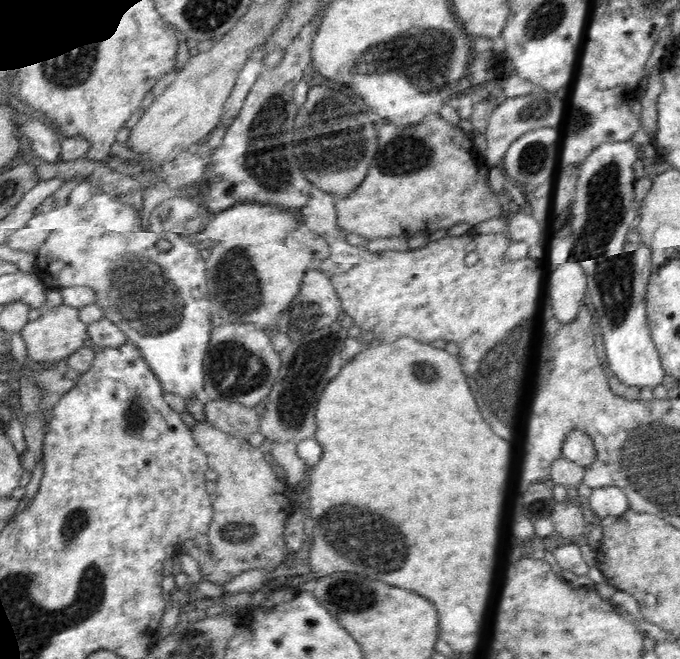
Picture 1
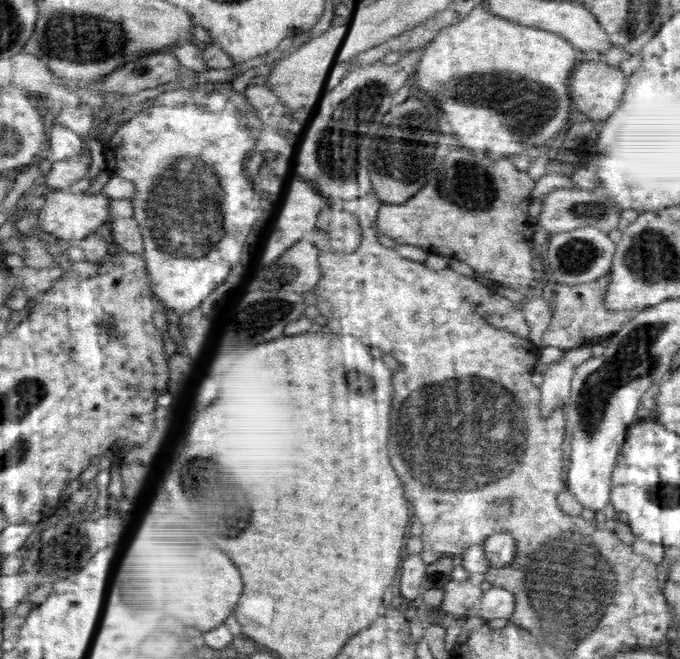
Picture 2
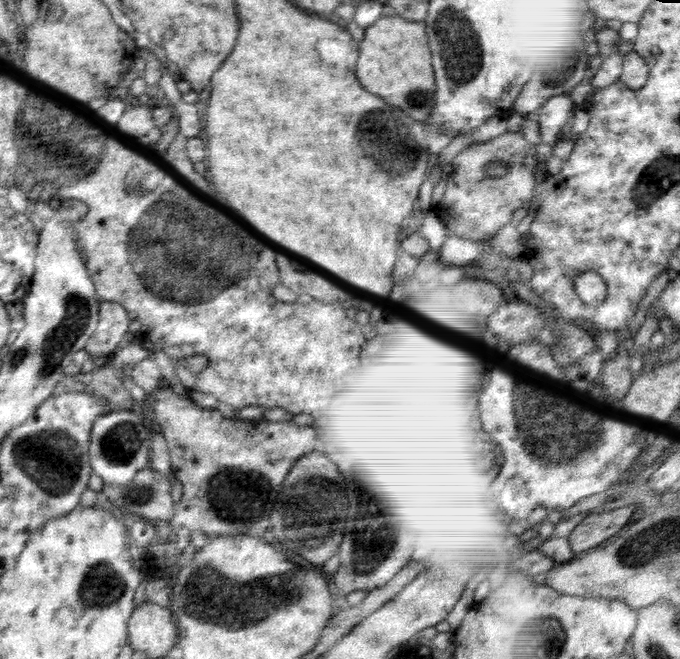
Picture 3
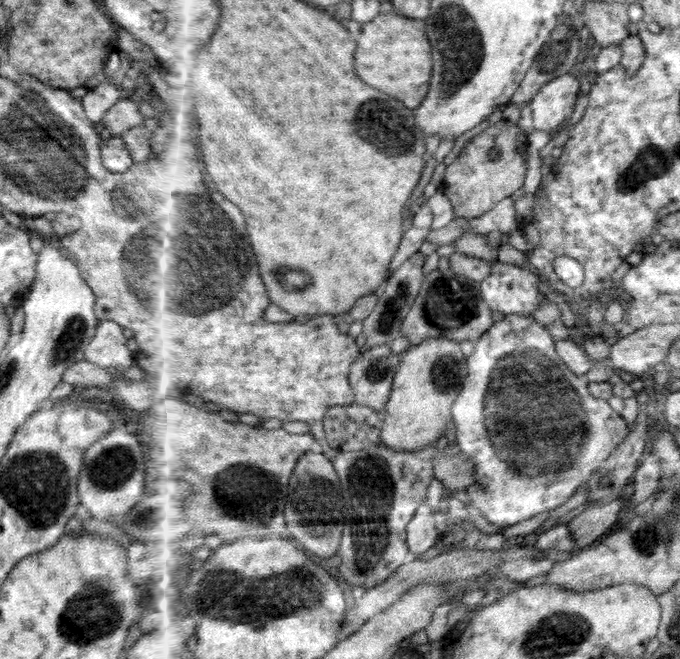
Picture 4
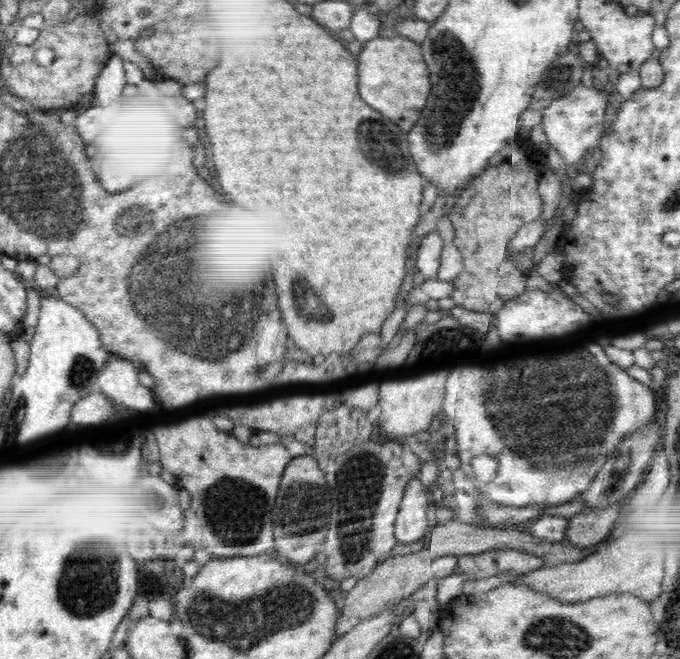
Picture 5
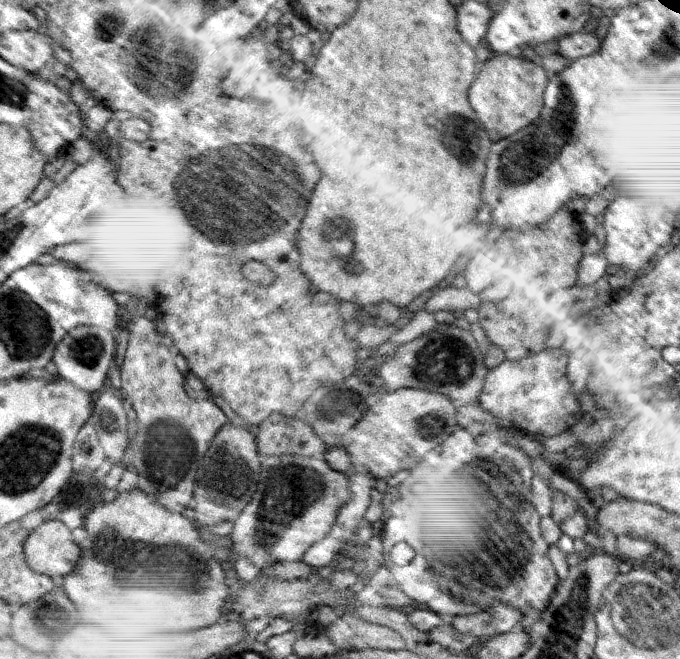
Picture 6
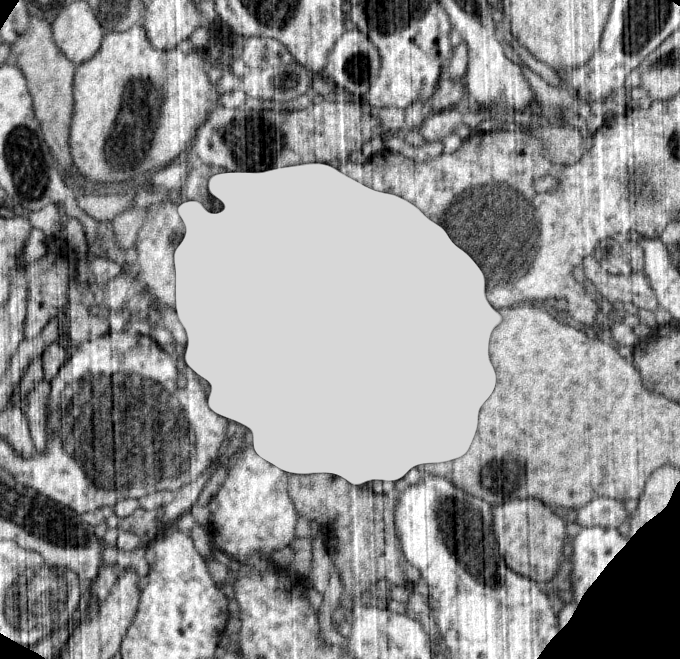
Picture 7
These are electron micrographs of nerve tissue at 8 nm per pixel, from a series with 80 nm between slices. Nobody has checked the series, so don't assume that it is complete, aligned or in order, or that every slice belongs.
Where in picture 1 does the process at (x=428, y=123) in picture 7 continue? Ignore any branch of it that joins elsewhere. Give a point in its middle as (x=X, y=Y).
(x=566, y=296)

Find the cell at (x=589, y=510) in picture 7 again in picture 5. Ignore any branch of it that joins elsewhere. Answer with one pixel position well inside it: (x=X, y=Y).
(x=335, y=17)

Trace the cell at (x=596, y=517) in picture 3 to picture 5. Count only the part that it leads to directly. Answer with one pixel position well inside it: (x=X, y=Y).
(x=587, y=530)

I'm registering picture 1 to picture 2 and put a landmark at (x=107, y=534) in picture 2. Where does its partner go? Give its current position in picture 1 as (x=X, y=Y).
(x=221, y=622)

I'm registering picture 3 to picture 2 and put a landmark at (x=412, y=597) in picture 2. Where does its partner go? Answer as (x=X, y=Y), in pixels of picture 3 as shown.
(x=185, y=103)

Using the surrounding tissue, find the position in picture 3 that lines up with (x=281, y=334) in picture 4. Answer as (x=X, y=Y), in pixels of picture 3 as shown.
(x=287, y=316)

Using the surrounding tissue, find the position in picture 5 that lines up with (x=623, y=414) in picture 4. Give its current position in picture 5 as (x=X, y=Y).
(x=646, y=387)

